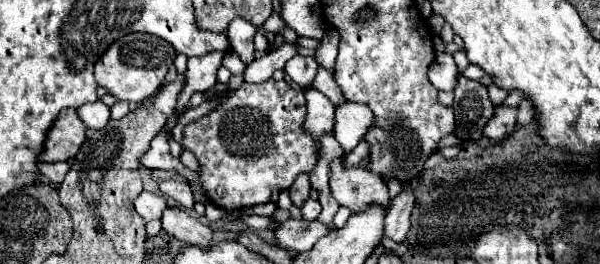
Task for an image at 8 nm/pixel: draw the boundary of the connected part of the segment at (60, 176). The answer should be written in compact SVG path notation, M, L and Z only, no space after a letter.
M65 161L63 163L39 163L41 175L49 181L55 181L55 183L61 183L69 169L71 169L71 165L65 163Z

